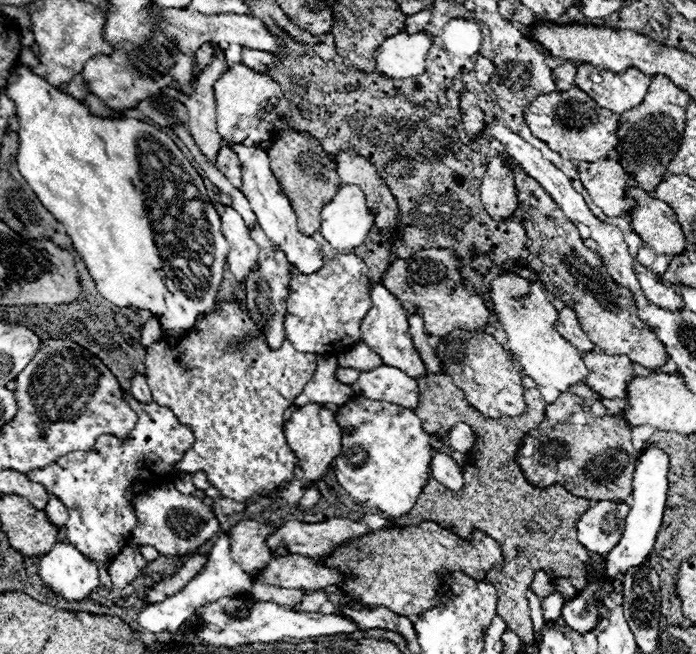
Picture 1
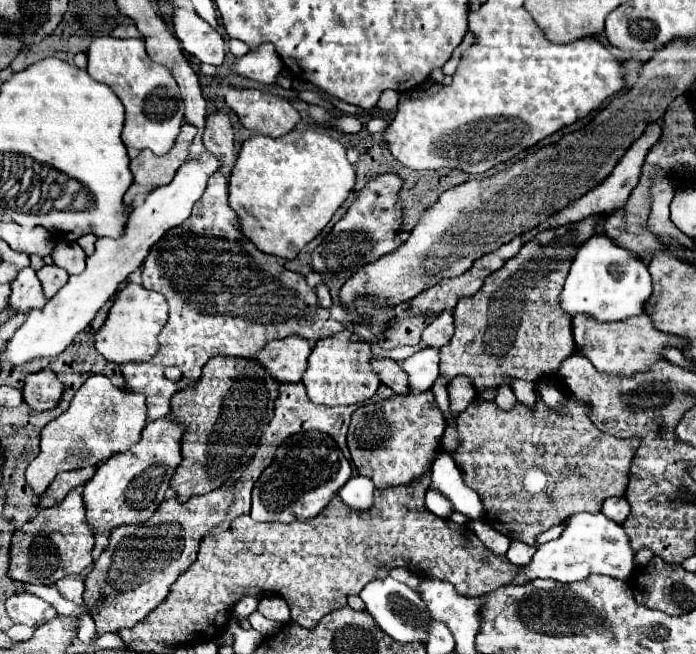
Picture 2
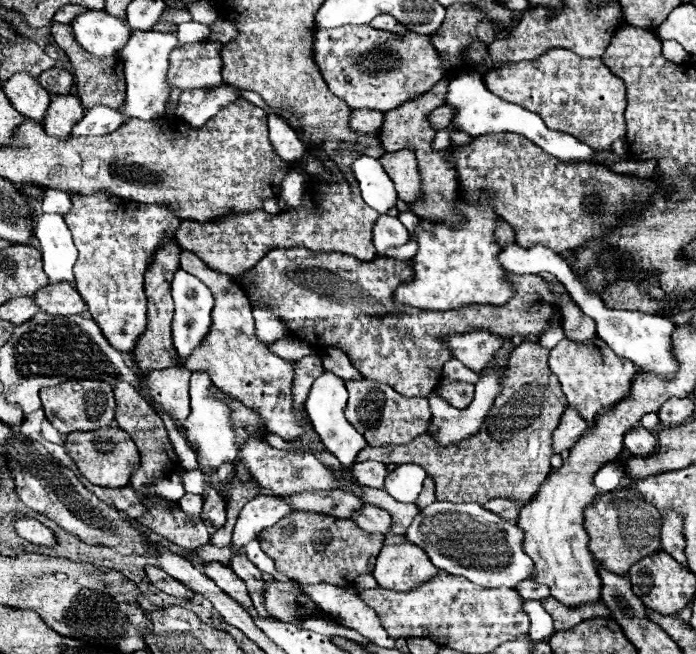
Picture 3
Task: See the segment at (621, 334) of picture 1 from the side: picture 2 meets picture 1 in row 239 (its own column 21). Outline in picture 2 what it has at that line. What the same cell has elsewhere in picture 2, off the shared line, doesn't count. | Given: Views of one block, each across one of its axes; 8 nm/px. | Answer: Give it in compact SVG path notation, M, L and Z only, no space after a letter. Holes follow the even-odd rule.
M78 486L70 490L60 504L40 510L36 518L14 532L10 544L10 578L52 586L64 576L84 572L92 564L92 548L94 532L86 520L82 486Z

